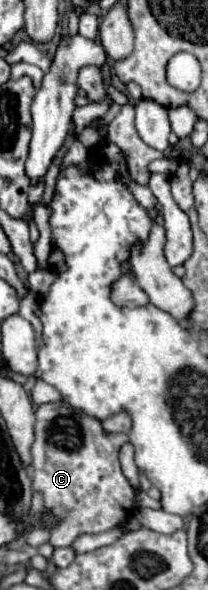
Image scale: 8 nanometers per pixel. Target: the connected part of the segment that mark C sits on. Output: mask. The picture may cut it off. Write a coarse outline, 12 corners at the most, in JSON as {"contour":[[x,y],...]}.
{"contour":[[65,401],[37,407],[33,491],[49,543],[123,525],[125,433]]}

